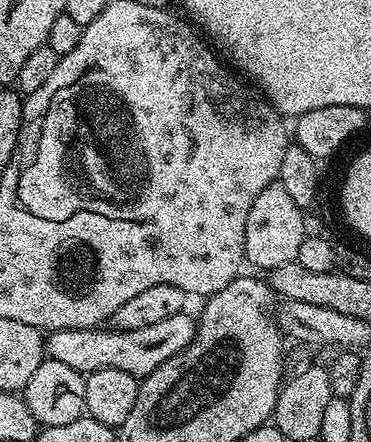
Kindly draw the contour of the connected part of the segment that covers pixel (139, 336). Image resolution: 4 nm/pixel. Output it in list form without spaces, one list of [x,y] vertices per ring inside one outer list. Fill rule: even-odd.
[[[181,311],[169,318],[161,318],[161,322],[136,328],[114,329],[110,326],[62,328],[46,337],[45,352],[50,359],[65,362],[65,366],[73,366],[73,370],[84,374],[112,368],[125,370],[125,374],[142,378],[153,374],[153,370],[161,366],[161,362],[169,362],[173,354],[189,346],[189,342],[195,336],[197,320],[194,315],[187,315],[186,311]]]

